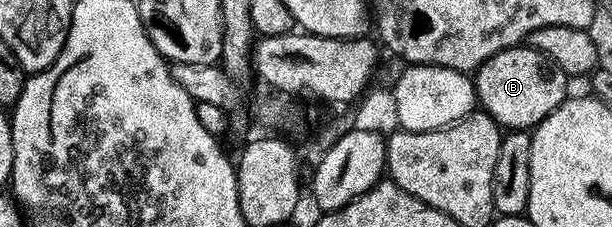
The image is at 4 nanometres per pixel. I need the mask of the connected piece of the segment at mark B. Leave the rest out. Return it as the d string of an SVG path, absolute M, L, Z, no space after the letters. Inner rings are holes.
M509 46L479 65L476 71L477 101L499 126L529 131L539 126L561 102L566 101L566 82L568 75L560 67L548 65L547 59L533 46Z

